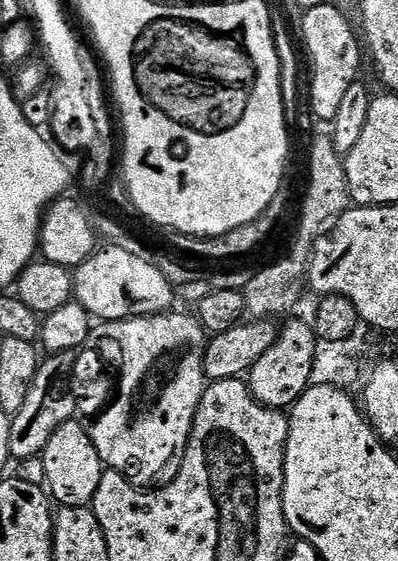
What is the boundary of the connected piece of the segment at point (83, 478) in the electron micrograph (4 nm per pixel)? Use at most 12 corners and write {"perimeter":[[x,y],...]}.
{"perimeter":[[71,421],[40,458],[58,507],[90,507],[104,464]]}

